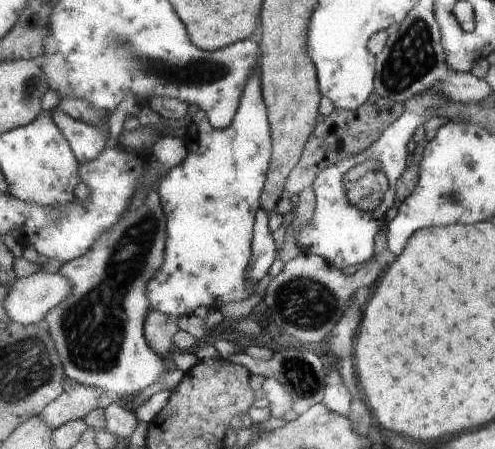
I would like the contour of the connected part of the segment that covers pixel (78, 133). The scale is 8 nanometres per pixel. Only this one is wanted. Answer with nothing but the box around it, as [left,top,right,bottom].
[53,108,109,164]

